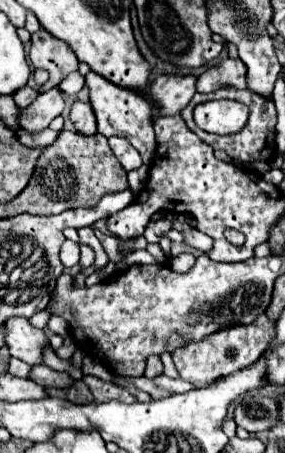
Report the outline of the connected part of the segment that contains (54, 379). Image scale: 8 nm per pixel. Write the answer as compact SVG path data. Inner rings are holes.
M35 365L35 367L31 367L29 379L35 381L37 385L41 385L41 387L69 387L69 385L75 383L71 377L65 377L65 373L53 371L47 365Z

